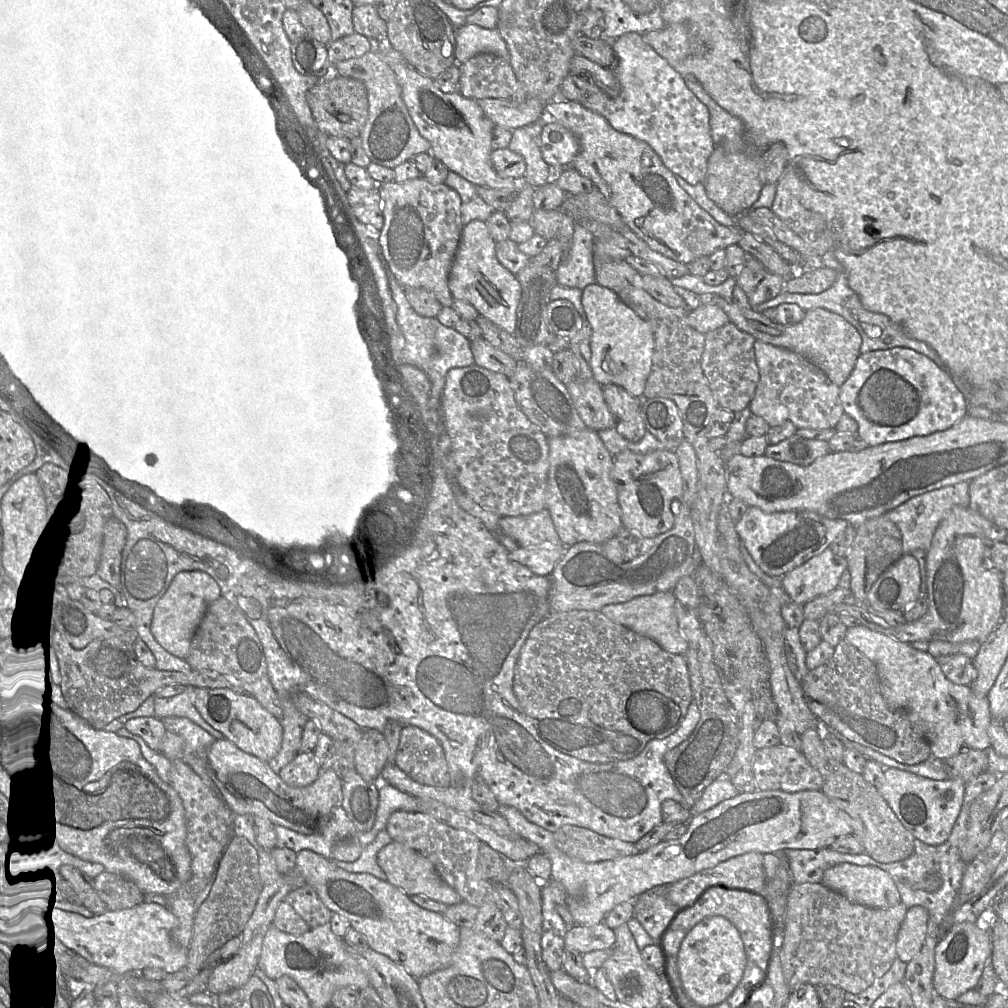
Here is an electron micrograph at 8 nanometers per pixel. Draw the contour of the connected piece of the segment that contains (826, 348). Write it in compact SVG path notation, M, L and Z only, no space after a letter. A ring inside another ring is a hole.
M723 297L719 304L738 329L745 331L757 340L783 347L807 358L822 370L837 386L849 378L859 357L862 338L857 329L839 314L825 308L805 311L804 318L795 324L780 324L772 321L754 308L741 308Z

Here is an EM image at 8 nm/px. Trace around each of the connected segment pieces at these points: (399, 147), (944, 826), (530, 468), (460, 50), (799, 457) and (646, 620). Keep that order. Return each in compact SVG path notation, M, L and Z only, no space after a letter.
M369 51L361 57L340 61L334 66L338 75L351 77L364 83L368 95L368 118L359 136L372 163L394 169L411 157L431 152L431 144L415 126L402 99L402 89L392 68L378 53Z
M885 768L883 784L878 787L877 790L902 825L912 833L916 839L930 846L938 846L944 843L951 834L963 804L965 787L966 784L960 780L932 780L897 768Z
M476 364L448 371L440 410L459 469L459 484L485 510L500 516L547 509L548 437L518 407L504 374Z
M466 23L455 32L455 63L459 66L480 53L490 53L509 62L510 54L506 42L497 28L485 29Z
M794 434L777 444L767 446L764 455L778 461L808 466L830 452L828 441L805 439Z
M672 591L660 592L639 596L625 603L606 605L600 612L611 621L655 641L665 651L674 655L684 655L689 643L679 629L674 608L675 601Z

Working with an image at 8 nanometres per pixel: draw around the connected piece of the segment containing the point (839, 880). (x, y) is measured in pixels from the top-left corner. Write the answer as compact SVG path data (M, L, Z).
M837 864L824 871L821 883L867 907L890 908L902 902L889 873L873 865Z

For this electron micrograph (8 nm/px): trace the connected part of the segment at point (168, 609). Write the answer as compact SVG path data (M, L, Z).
M201 571L178 573L153 611L151 632L154 638L167 652L185 659L209 606L221 597L219 584L207 573Z

